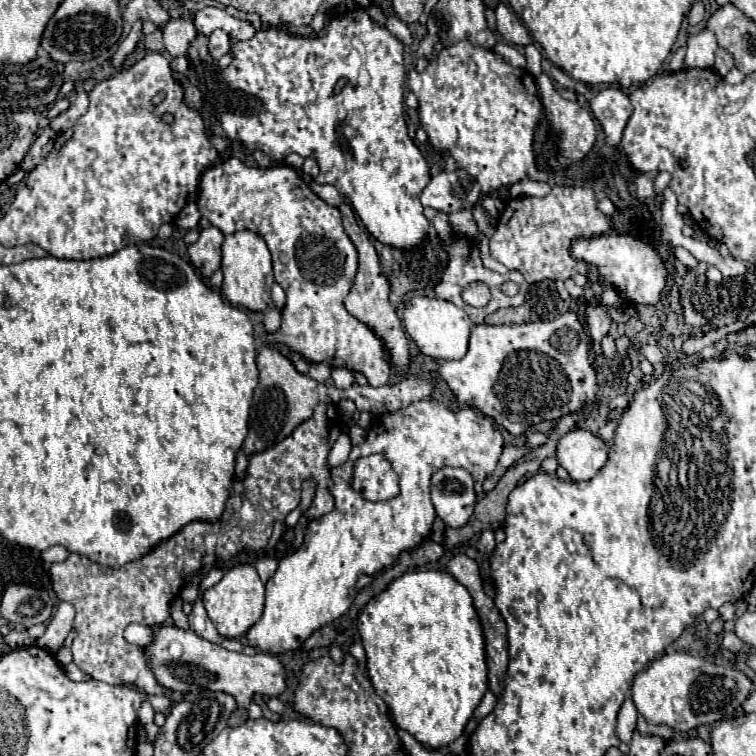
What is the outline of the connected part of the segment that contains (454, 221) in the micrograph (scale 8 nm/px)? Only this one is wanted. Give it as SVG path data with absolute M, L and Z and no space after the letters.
M462 210L457 213L449 214L449 221L455 232L460 235L473 238L478 234L478 229L473 220L472 211Z

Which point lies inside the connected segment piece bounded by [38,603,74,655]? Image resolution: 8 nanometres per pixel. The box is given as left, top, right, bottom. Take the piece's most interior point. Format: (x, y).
(59, 626)

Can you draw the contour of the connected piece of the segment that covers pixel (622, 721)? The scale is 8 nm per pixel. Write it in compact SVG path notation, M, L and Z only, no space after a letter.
M628 695L626 701L622 703L620 711L618 711L618 725L616 725L616 735L618 735L618 739L620 739L622 743L626 743L626 745L630 743L632 733L634 733L634 729L636 729L636 717L638 717L638 711L636 711L636 707L634 707L632 697Z

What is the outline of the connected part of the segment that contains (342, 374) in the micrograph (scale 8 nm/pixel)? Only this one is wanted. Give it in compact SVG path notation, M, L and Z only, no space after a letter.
M338 367L338 369L332 371L332 379L334 379L334 383L338 387L344 387L346 389L348 385L354 383L354 373L350 369L346 369L346 367Z

